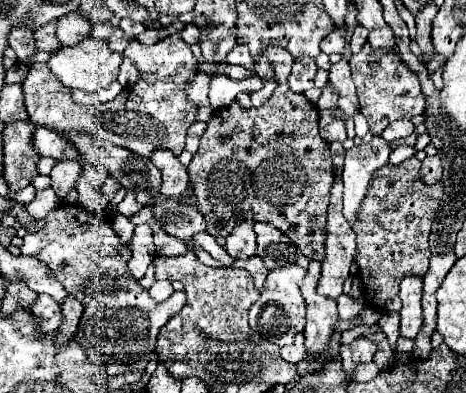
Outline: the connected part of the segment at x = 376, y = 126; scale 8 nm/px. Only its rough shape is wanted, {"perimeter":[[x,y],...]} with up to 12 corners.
{"perimeter":[[364,45],[352,81],[372,135],[424,113],[418,75]]}

